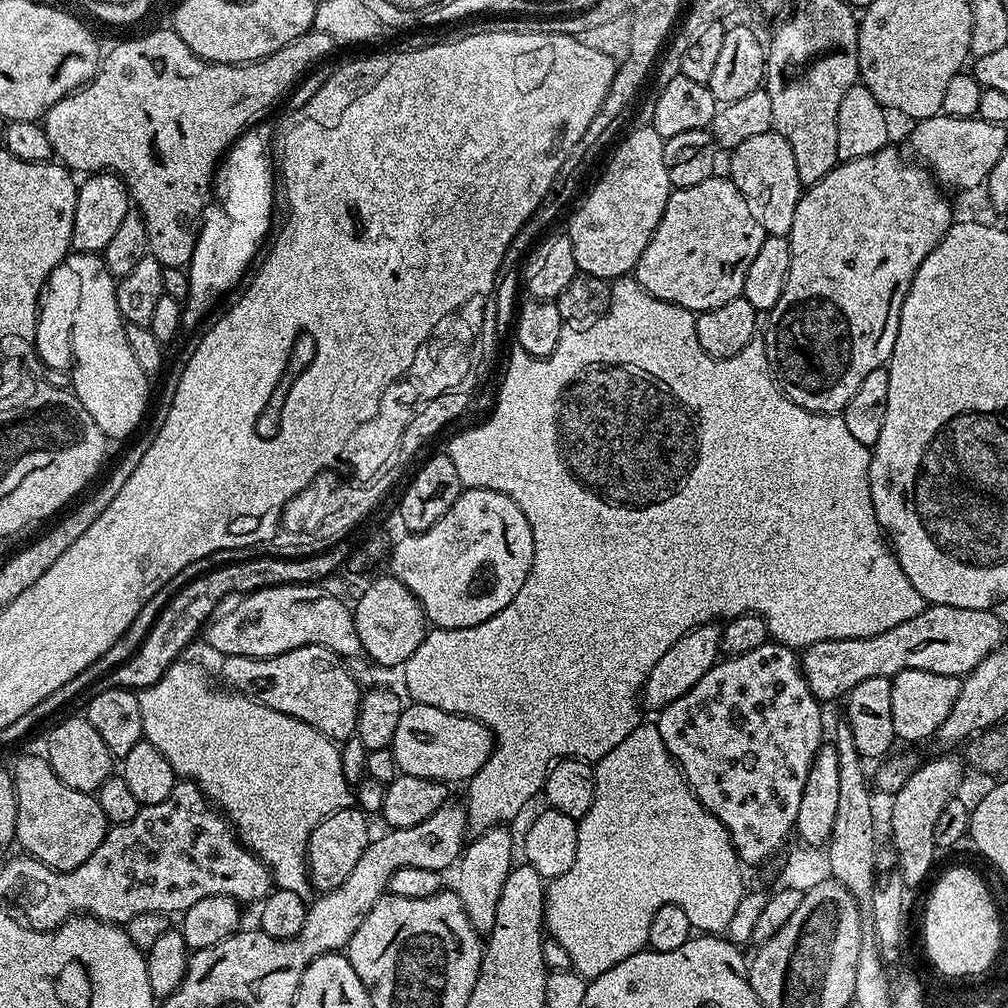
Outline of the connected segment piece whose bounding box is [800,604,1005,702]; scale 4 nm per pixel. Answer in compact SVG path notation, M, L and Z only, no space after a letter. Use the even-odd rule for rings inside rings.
M928 604L917 617L885 630L874 637L846 638L845 640L818 641L803 649L800 656L800 670L804 673L810 690L821 702L847 697L858 682L866 682L866 678L889 678L896 676L902 670L926 670L943 676L968 675L995 649L1005 643L1004 624L996 617L995 611L987 608L970 610L945 604Z

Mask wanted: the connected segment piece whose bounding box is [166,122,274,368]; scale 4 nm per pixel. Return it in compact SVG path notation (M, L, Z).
M268 122L254 124L236 139L218 165L214 177L214 196L220 199L220 208L209 207L205 211L198 229L192 263L186 268L190 278L190 294L182 304L180 332L188 340L177 339L167 349L167 362L180 360L184 368L186 362L190 362L190 354L194 354L196 339L212 328L214 322L220 320L248 287L250 269L257 259L256 251L264 239L269 239L272 172L274 176L272 128Z

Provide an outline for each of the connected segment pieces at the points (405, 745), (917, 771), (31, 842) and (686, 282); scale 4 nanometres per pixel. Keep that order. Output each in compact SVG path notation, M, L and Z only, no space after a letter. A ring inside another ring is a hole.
M412 702L398 718L398 730L394 730L390 747L396 767L403 775L445 782L468 782L490 758L494 741L490 729L480 721Z
M938 756L928 760L924 765L913 767L906 782L891 797L892 832L896 835L896 852L900 855L899 869L904 873L908 886L914 886L932 868L932 859L938 855L934 842L934 825L942 810L954 799L957 799L960 787L964 784L963 759L956 756ZM961 760L961 761L960 761Z
M24 756L17 762L16 768L11 769L13 780L16 782L16 839L17 845L21 844L23 851L46 866L56 869L57 872L69 872L74 866L82 866L98 846L102 846L102 838L106 838L109 830L106 814L102 814L102 806L97 802L91 792L74 790L66 786L54 774L48 765L47 759L40 756Z
M714 174L706 178L706 182L698 182L698 186L675 189L668 196L666 210L646 250L642 250L642 258L638 258L634 279L654 298L677 304L690 312L714 310L714 306L722 306L743 293L746 270L750 270L750 262L754 262L765 235L753 205L735 182Z

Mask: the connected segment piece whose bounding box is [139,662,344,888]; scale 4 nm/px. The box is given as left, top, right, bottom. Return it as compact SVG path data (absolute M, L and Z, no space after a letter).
M184 663L171 664L166 670L166 674L162 674L162 678L158 683L152 684L149 688L145 688L139 693L140 705L142 706L144 739L149 740L154 746L158 746L158 750L162 750L166 762L170 762L170 766L176 771L177 777L197 784L204 791L205 797L219 811L224 813L228 823L235 828L236 835L240 838L240 843L251 850L265 864L268 871L271 872L273 885L277 888L289 887L288 856L292 856L296 852L296 820L315 822L323 820L328 815L330 811L330 805L328 805L328 780L340 780L344 776L344 760L340 757L342 754L341 749L339 747L328 748L328 744L324 744L323 734L315 732L306 722L295 720L292 716L270 710L264 704L259 704L257 700L252 700L248 696L242 696L238 692L225 690L223 687L220 687L221 689L212 688L207 674L202 669L195 668L192 664Z

